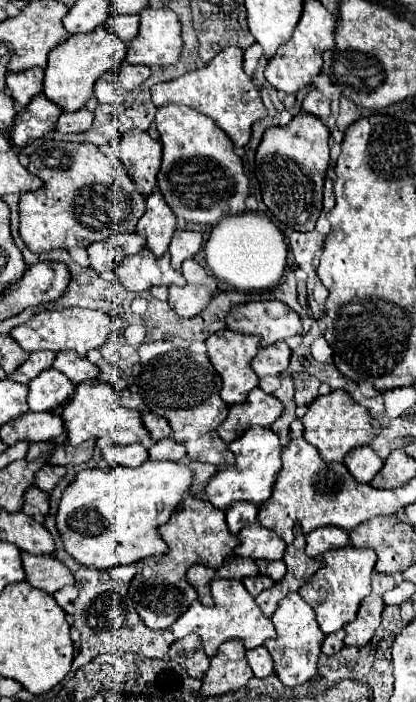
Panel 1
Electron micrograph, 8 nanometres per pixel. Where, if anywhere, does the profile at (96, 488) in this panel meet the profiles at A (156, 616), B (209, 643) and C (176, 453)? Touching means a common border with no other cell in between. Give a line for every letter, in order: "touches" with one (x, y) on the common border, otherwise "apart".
A: touches (161, 536)
B: apart
C: touches (164, 460)

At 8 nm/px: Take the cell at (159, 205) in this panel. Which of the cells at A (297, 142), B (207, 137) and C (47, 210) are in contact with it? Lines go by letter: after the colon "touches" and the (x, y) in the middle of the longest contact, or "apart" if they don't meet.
A: apart
B: touches (166, 202)
C: touches (142, 214)

